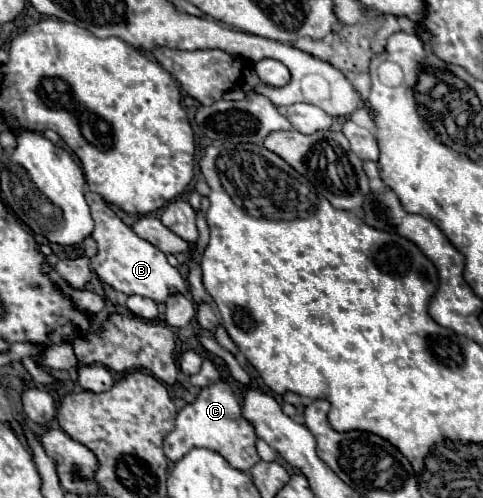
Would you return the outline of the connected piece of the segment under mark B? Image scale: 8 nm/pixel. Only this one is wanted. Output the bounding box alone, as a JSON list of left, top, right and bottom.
[86,191,188,303]

